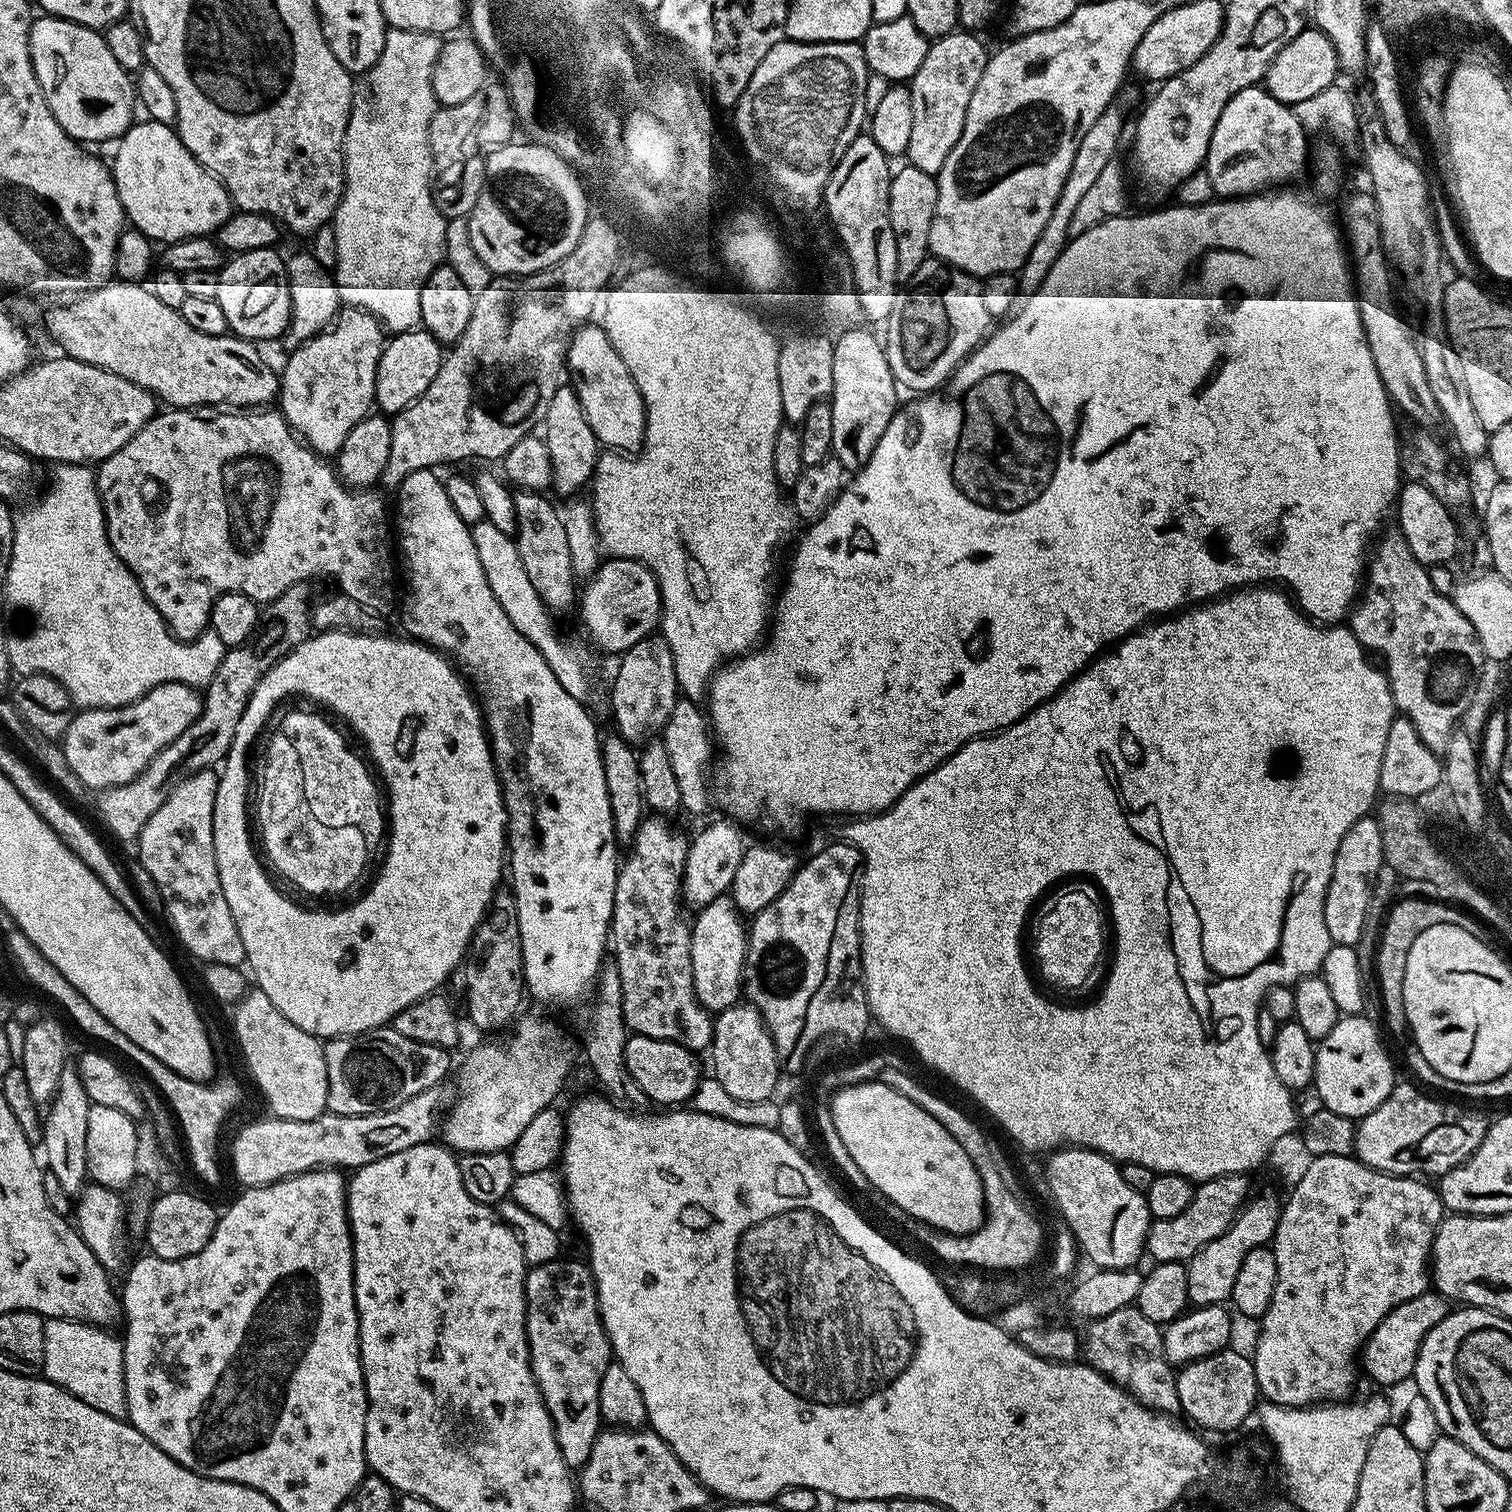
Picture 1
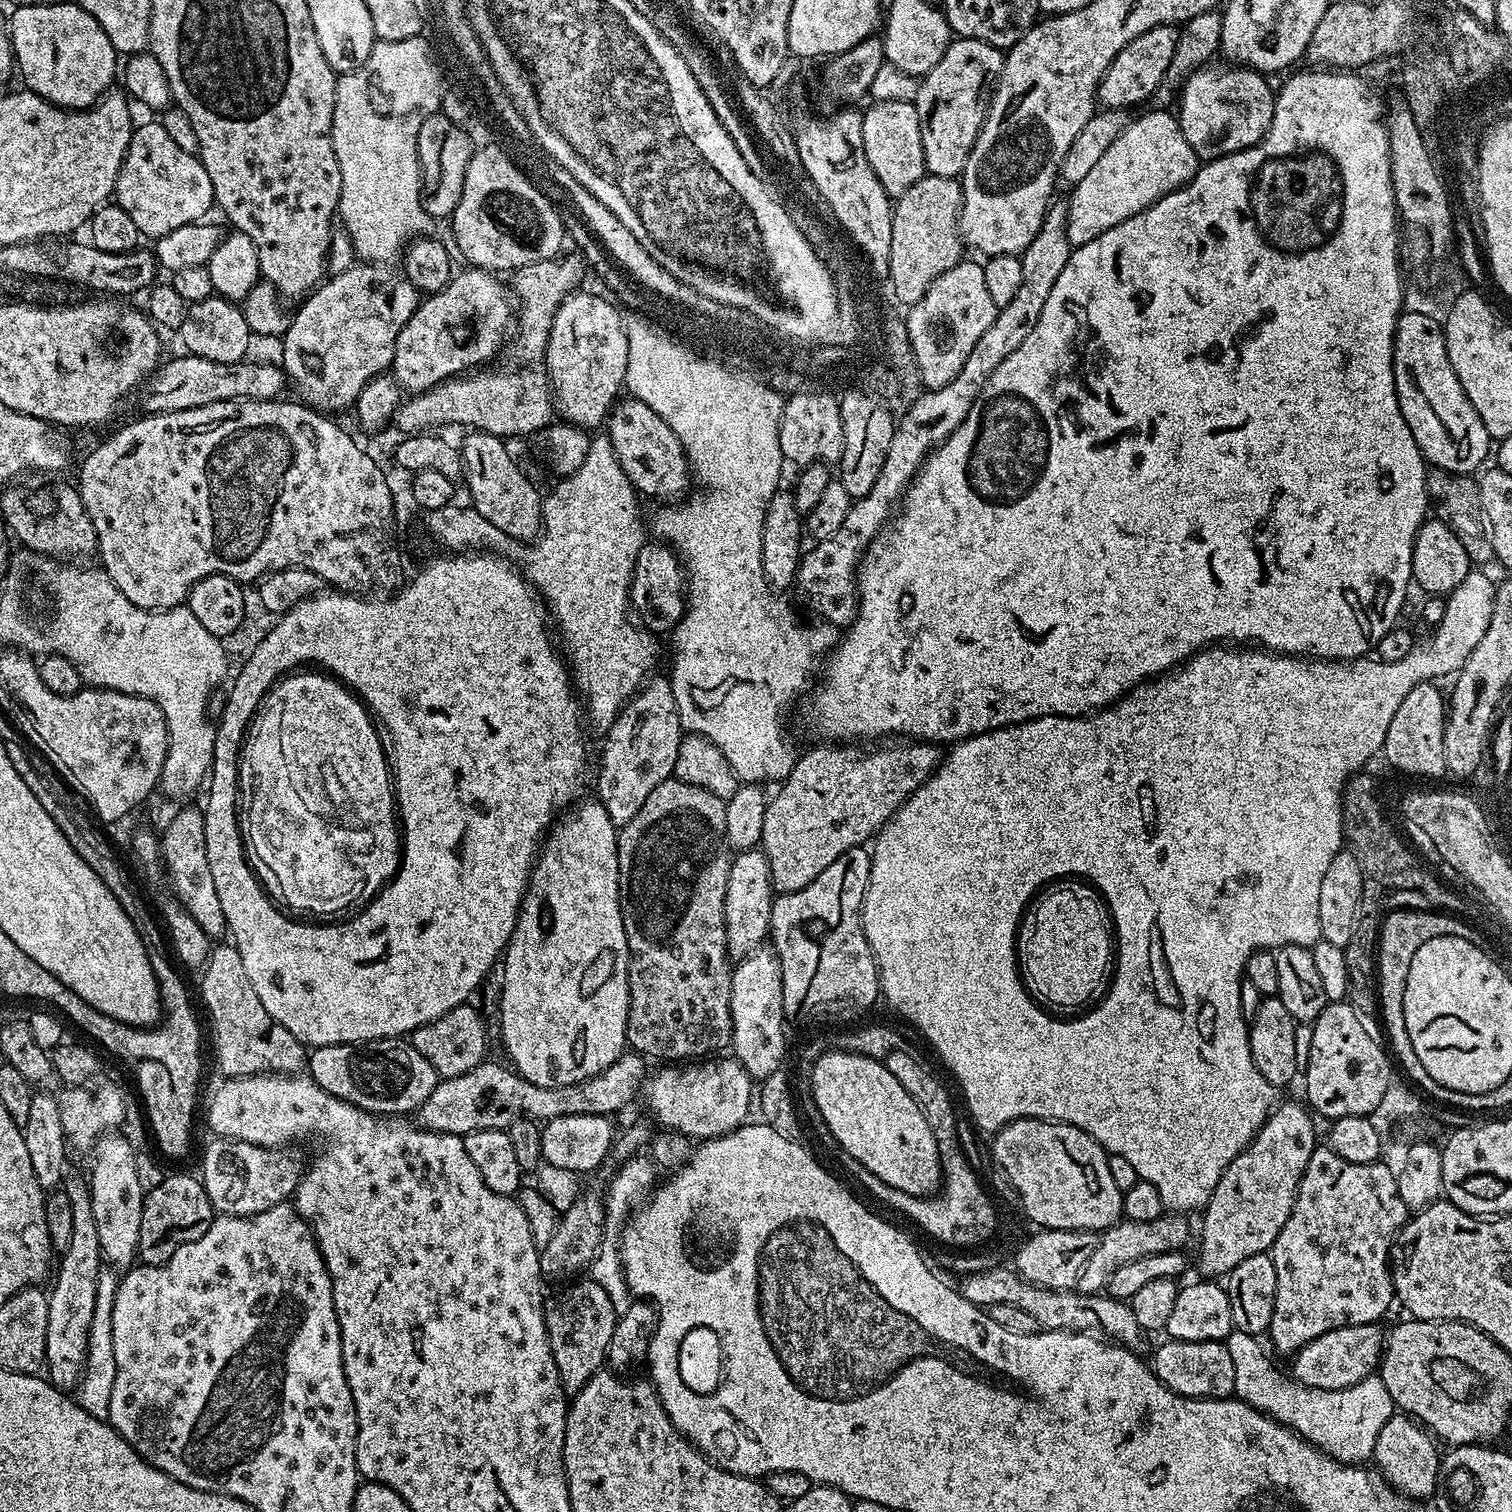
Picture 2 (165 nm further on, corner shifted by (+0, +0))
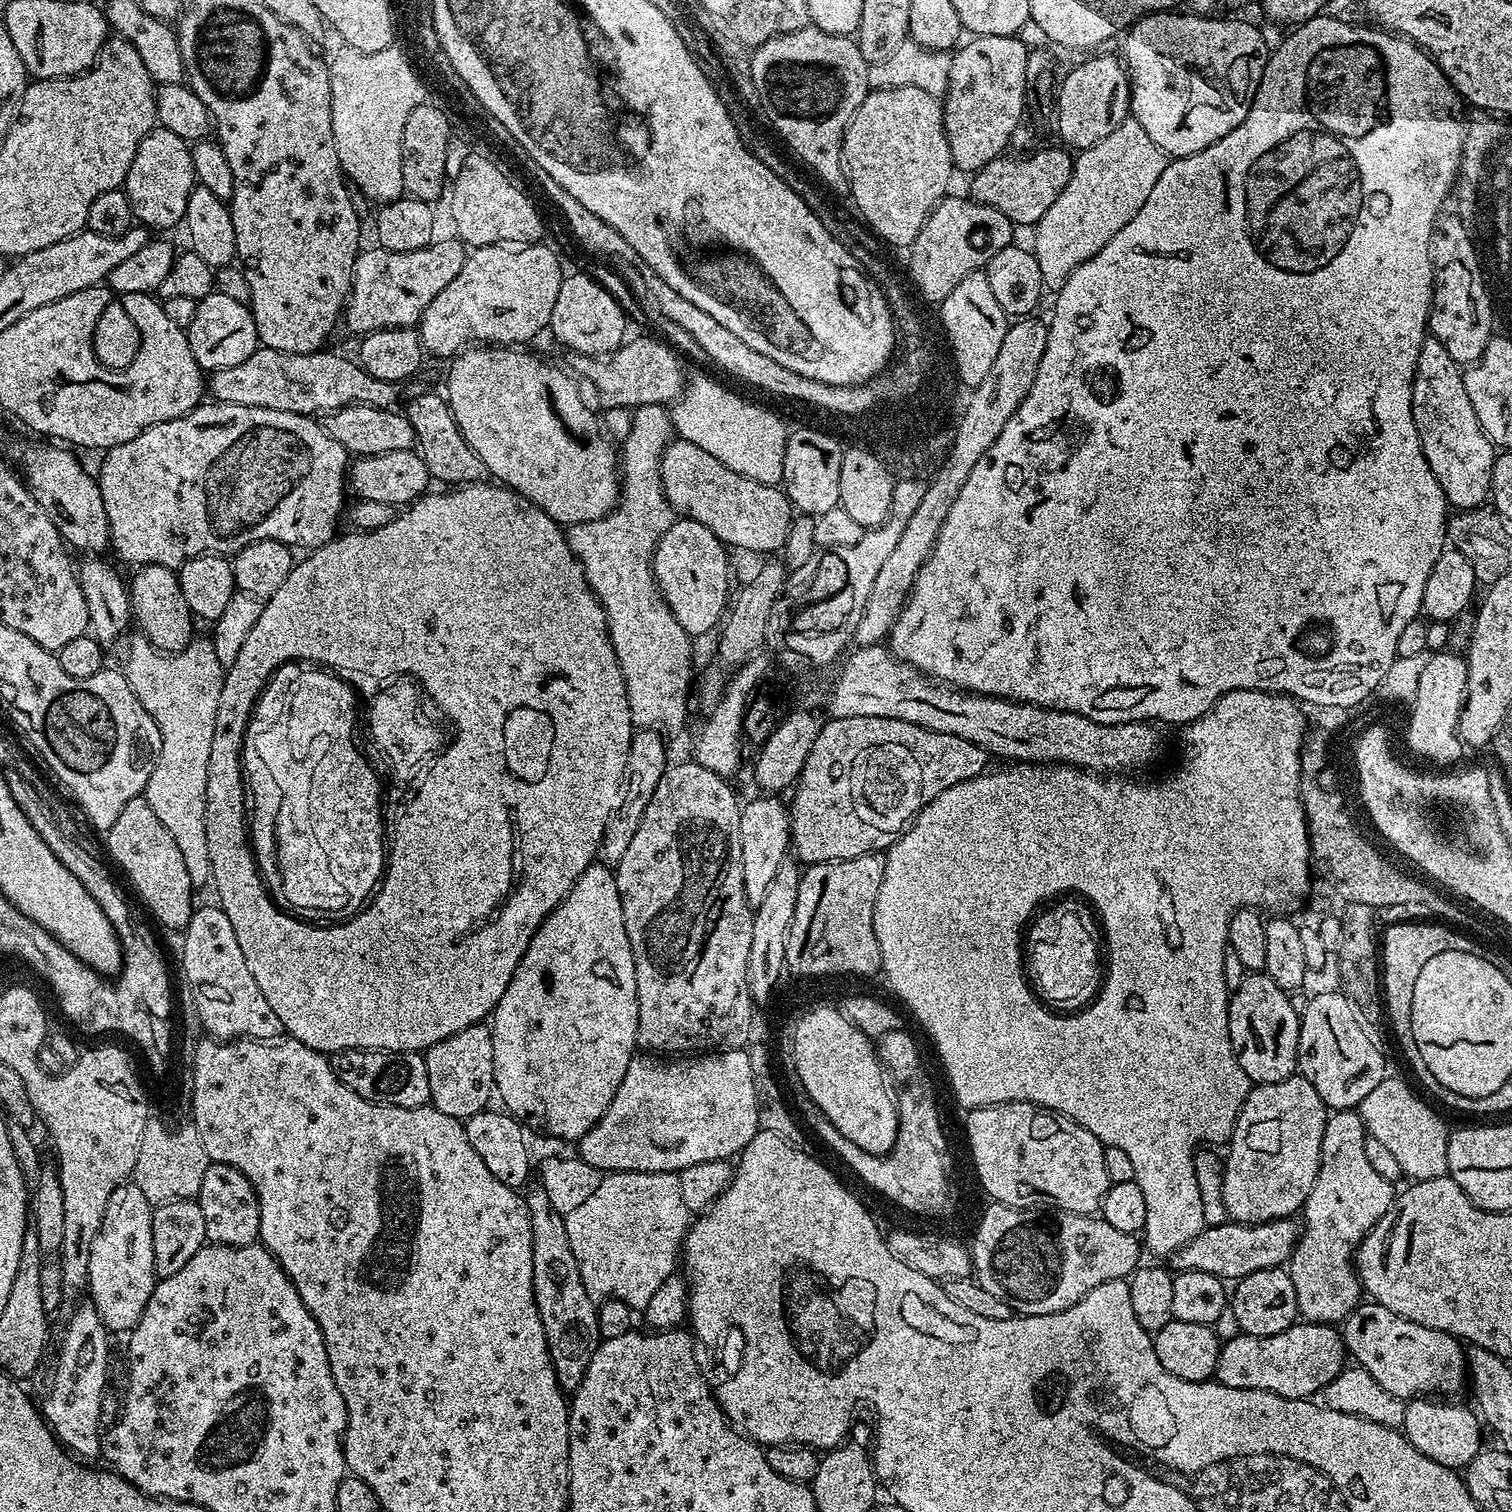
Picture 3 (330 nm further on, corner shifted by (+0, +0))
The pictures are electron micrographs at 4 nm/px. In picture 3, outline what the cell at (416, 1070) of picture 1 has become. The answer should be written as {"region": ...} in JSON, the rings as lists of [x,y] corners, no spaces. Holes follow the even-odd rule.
{"region":[[[347,1048],[341,1052],[331,1053],[334,1074],[354,1094],[366,1098],[375,1104],[393,1104],[403,1108],[423,1108],[430,1101],[430,1078],[426,1078],[426,1062],[419,1052],[384,1052],[380,1048]]]}

